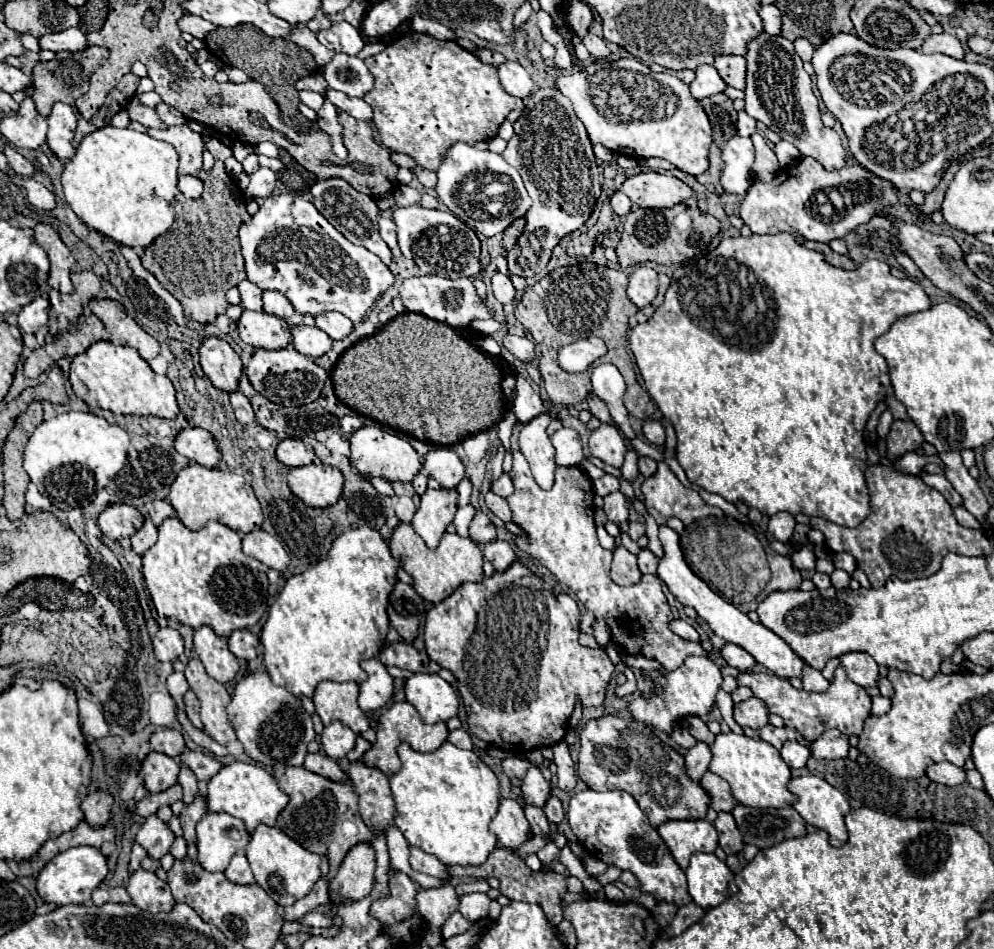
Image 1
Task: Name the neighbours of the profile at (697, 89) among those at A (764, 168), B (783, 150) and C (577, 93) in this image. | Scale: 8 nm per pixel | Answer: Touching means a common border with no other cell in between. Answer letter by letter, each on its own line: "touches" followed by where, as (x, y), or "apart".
A: apart
B: apart
C: touches (692, 94)

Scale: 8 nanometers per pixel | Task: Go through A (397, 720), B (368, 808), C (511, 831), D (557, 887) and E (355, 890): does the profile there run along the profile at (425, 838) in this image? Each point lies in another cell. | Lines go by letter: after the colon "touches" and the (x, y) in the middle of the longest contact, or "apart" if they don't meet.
A: touches (414, 750)
B: touches (393, 799)
C: touches (490, 823)
D: touches (473, 864)
E: apart

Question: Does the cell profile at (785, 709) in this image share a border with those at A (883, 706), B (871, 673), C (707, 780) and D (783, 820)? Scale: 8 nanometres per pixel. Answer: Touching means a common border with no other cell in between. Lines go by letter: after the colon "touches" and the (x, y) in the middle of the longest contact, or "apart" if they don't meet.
A: touches (871, 705)
B: touches (851, 678)
C: apart
D: apart

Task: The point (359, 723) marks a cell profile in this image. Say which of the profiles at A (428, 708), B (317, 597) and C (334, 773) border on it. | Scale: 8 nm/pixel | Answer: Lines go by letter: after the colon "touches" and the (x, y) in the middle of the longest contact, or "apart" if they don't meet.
A: apart
B: touches (334, 681)
C: apart

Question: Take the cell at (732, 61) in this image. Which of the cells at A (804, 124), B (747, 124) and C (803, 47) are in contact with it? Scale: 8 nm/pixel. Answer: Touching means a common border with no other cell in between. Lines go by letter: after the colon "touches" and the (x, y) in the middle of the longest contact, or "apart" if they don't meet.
A: touches (745, 72)
B: apart
C: apart

